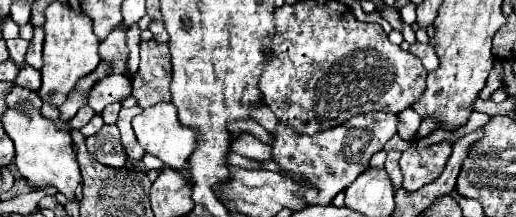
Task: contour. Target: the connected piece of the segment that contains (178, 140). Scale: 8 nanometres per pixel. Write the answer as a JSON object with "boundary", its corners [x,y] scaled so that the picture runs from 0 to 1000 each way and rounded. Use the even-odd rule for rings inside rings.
{"boundary":[[[306,470],[302,488],[291,488],[283,507],[275,507],[275,525],[267,525],[256,553],[256,590],[264,608],[264,636],[271,654],[271,673],[310,728],[318,747],[318,765],[337,774],[337,783],[353,783],[360,765],[360,737],[368,719],[368,700],[376,691],[376,608],[368,590],[357,590],[345,544],[341,544],[341,488],[333,470]]]}

